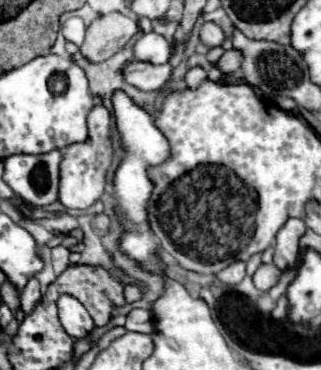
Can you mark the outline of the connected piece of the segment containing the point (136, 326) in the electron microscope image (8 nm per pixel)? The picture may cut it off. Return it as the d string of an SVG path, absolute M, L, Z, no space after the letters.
M132 310L126 320L126 330L130 332L144 332L144 334L154 334L156 328L156 318L150 310Z

